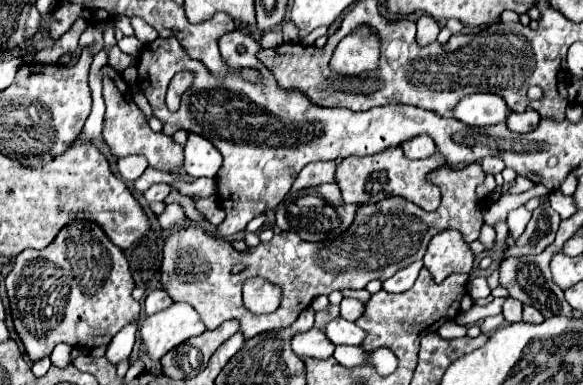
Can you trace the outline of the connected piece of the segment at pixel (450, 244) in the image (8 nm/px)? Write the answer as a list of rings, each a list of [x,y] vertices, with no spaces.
[[[454,229],[440,231],[438,235],[434,235],[424,255],[424,267],[430,271],[436,283],[444,281],[452,273],[468,275],[472,271],[472,265],[474,253],[464,241],[462,233]]]

